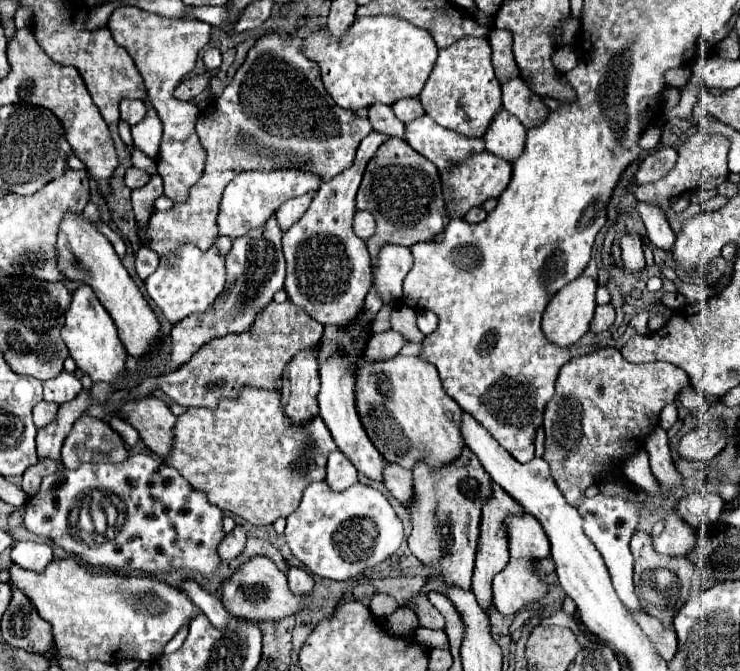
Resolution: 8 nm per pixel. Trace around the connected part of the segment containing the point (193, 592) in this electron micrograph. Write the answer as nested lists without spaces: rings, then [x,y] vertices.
[[[185,581],[181,585],[181,589],[203,611],[203,615],[207,615],[207,619],[211,621],[211,625],[215,629],[225,629],[229,625],[229,621],[235,619],[235,615],[231,615],[217,597],[209,595],[207,591],[203,591],[195,581]]]

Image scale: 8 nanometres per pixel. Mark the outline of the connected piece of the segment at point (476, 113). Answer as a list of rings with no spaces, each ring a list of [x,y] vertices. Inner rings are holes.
[[[463,37],[451,47],[439,49],[437,63],[419,95],[425,113],[439,125],[469,137],[483,137],[497,109],[501,109],[501,87],[491,65],[491,45],[485,37]]]

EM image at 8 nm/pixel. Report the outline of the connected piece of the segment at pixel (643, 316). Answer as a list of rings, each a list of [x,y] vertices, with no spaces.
[[[639,313],[639,315],[635,315],[635,317],[629,321],[629,325],[637,331],[637,335],[645,335],[645,333],[649,331],[649,327],[647,327],[647,319],[649,319],[647,313]]]

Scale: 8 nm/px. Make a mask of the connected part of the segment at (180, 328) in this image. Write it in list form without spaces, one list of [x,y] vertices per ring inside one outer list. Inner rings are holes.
[[[271,217],[261,229],[253,229],[243,237],[233,239],[233,247],[225,257],[227,283],[217,301],[203,313],[191,313],[181,319],[171,331],[171,355],[165,367],[157,375],[167,375],[179,367],[183,367],[195,351],[217,337],[225,337],[231,333],[249,331],[257,319],[257,315],[273,301],[273,295],[283,289],[285,281],[285,259],[281,251],[283,231]]]

